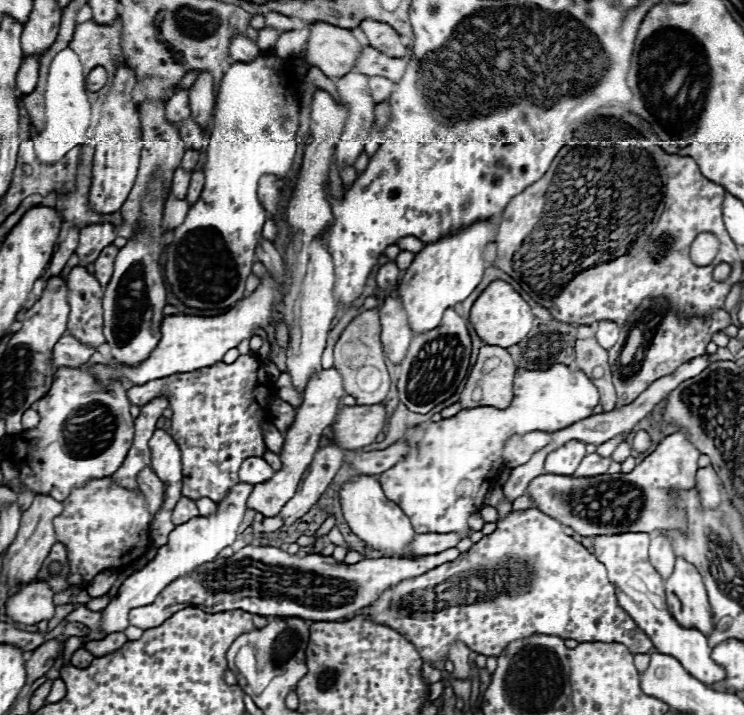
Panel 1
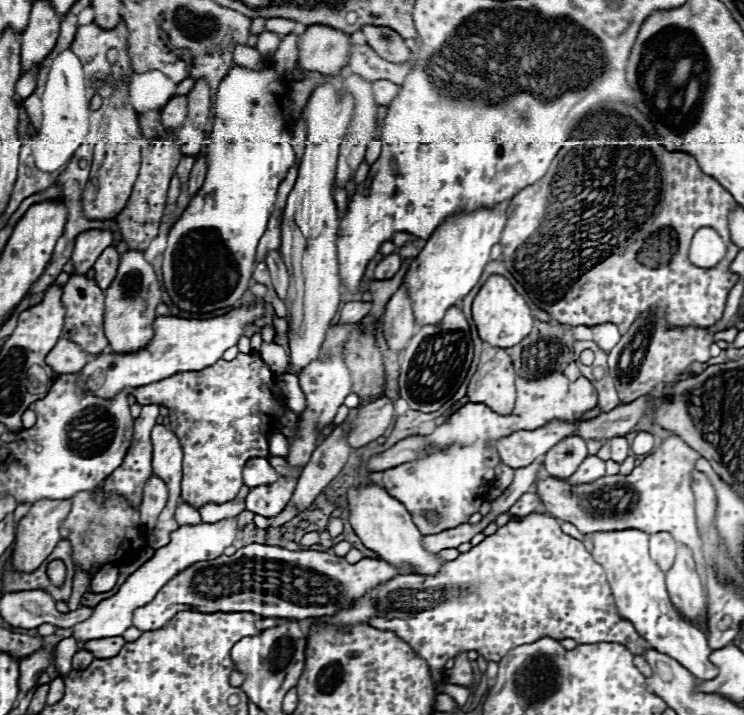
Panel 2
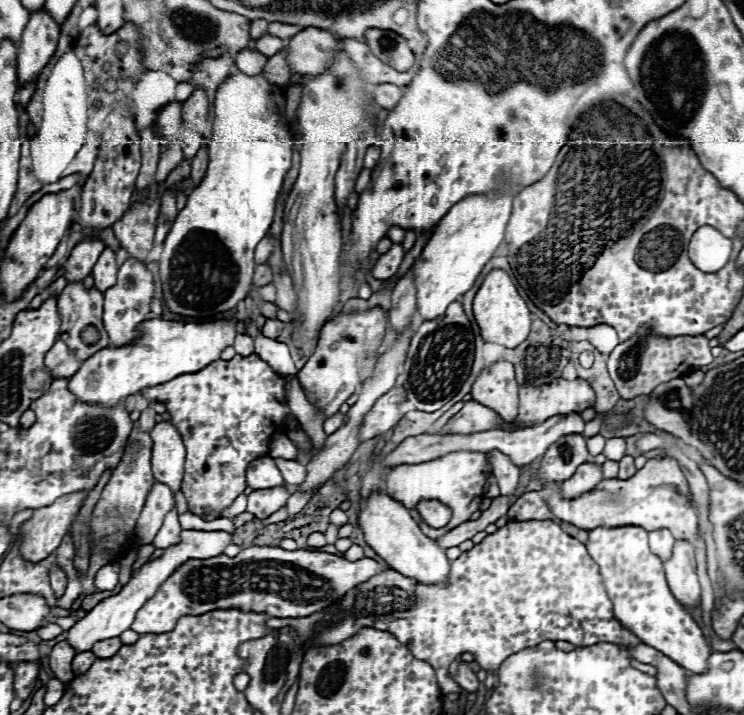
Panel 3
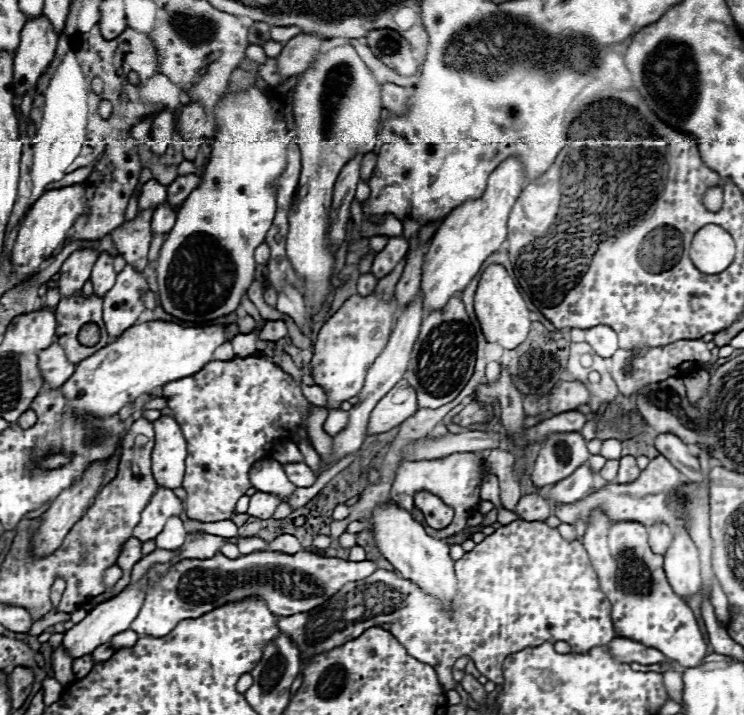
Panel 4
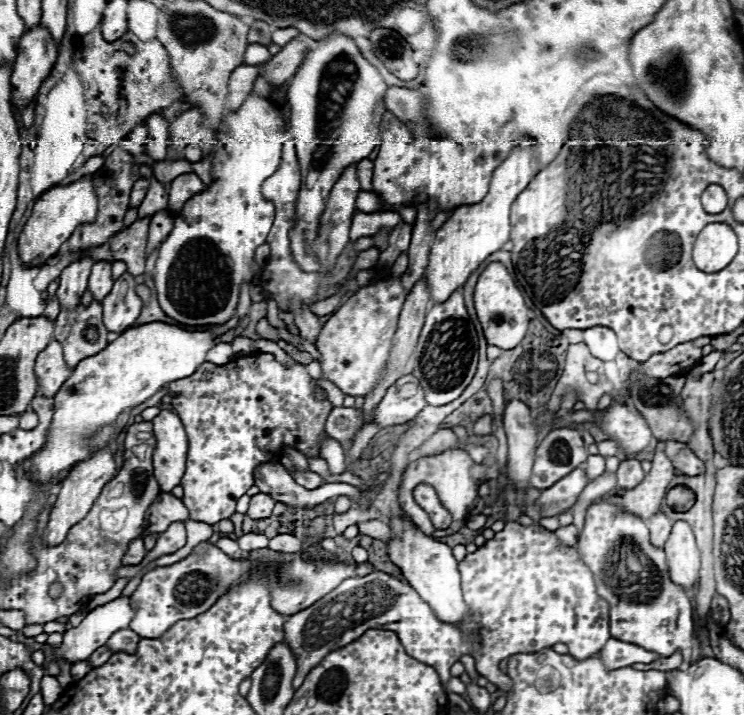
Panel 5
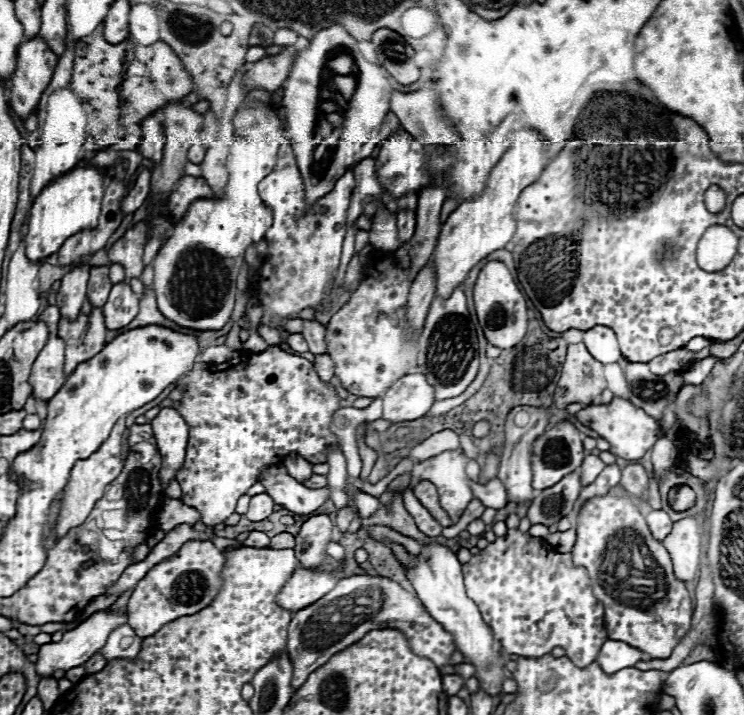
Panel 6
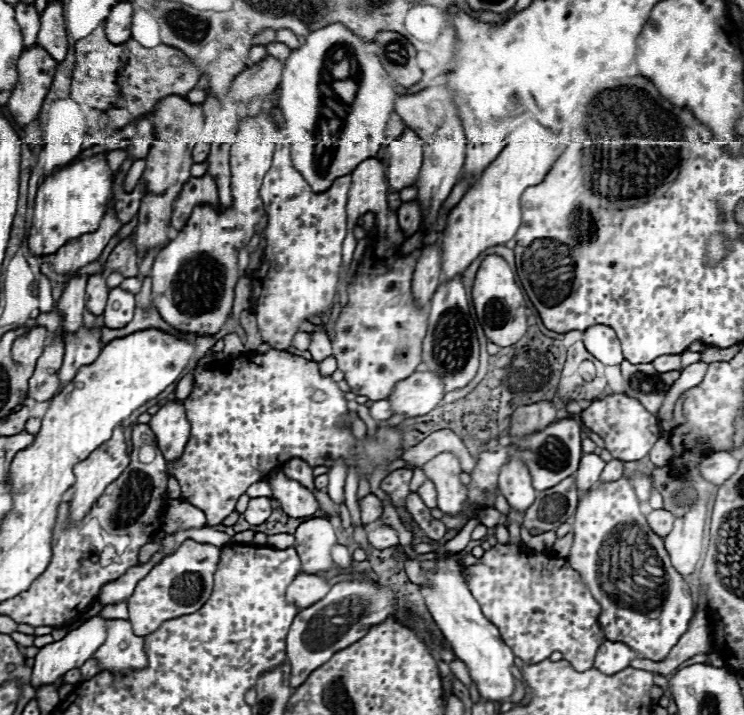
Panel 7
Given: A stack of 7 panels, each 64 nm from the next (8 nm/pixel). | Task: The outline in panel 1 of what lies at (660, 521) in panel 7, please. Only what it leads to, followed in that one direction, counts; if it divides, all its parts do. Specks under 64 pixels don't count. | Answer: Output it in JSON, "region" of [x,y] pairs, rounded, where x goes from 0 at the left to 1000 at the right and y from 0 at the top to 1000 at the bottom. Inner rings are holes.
{"region":[[[879,750],[874,758],[874,786],[892,811],[906,800],[906,783],[909,778],[903,772],[901,755],[895,750]]]}

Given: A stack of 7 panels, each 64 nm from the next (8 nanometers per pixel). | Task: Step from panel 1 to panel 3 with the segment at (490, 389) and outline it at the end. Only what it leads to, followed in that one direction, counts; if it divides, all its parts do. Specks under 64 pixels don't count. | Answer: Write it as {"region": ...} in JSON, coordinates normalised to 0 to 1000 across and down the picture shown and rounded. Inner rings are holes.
{"region":[[[669,501],[659,512],[648,515],[632,551],[634,559],[661,571],[677,587],[688,590],[696,579],[696,534],[691,526],[691,512],[683,503]]]}

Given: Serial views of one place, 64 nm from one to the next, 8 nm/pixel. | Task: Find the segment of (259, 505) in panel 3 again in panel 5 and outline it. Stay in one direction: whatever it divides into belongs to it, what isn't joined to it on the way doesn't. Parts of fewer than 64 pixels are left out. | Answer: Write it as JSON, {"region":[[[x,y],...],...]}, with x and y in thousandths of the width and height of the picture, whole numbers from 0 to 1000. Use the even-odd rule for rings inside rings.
{"region":[[[344,691],[339,694],[336,699],[336,710],[331,716],[331,722],[341,724],[341,727],[355,727],[355,724],[363,724],[366,722],[366,710],[368,710],[368,697],[363,697],[360,691]]]}

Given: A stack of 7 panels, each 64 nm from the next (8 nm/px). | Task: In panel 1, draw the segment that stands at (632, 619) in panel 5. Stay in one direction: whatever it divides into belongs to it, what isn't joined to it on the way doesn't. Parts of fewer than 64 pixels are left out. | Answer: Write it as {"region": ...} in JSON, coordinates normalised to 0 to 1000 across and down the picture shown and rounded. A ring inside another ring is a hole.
{"region":[[[868,744],[798,750],[798,778],[817,797],[820,814],[828,822],[831,845],[852,864],[858,878],[879,898],[884,912],[906,917],[927,945],[938,948],[952,959],[960,954],[970,954],[976,948],[976,937],[970,937],[970,931],[965,931],[954,920],[957,906],[952,903],[949,890],[935,878],[911,876],[911,870],[898,856],[895,834],[892,834],[892,811],[884,806],[884,800],[871,783],[871,761],[874,761],[874,747]]]}

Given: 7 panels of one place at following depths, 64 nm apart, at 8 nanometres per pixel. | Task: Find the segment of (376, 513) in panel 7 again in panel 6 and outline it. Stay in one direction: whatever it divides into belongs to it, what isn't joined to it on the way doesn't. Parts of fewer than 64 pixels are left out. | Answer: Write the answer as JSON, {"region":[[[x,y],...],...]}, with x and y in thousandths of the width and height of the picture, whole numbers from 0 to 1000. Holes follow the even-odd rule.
{"region":[[[476,685],[473,688],[473,699],[478,705],[478,710],[484,713],[487,722],[497,722],[508,713],[508,697],[492,691],[492,688],[484,688],[484,685]]]}

